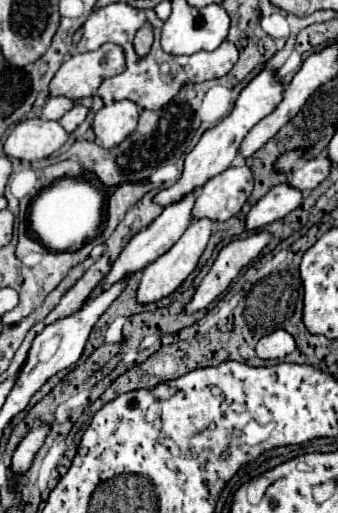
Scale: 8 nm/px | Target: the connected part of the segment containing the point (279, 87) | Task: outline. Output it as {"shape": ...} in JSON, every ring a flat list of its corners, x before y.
{"shape":[[264,68,260,74,256,74,256,76,246,84,246,88,240,92,240,96,238,96,238,100,236,100,236,106,234,106,234,110,230,112,230,116,224,118,222,122,218,122,216,126,208,128,208,130,202,134,200,142,194,146,194,150,186,154,182,178,180,178,176,184,172,184,170,188,158,192,156,198,154,198,154,202,160,204,160,206,174,204,174,202,182,200,186,194,190,194,194,188,204,186,210,178,214,178,216,174,224,172,224,170,232,164,232,160,234,160,234,156,236,156,236,152,238,152,238,146,242,144,242,140,246,138,246,134,252,130,252,126,256,126,264,116,268,116,268,114,282,102,282,94,284,94,284,84,280,82,280,78,276,76,274,70]]}

